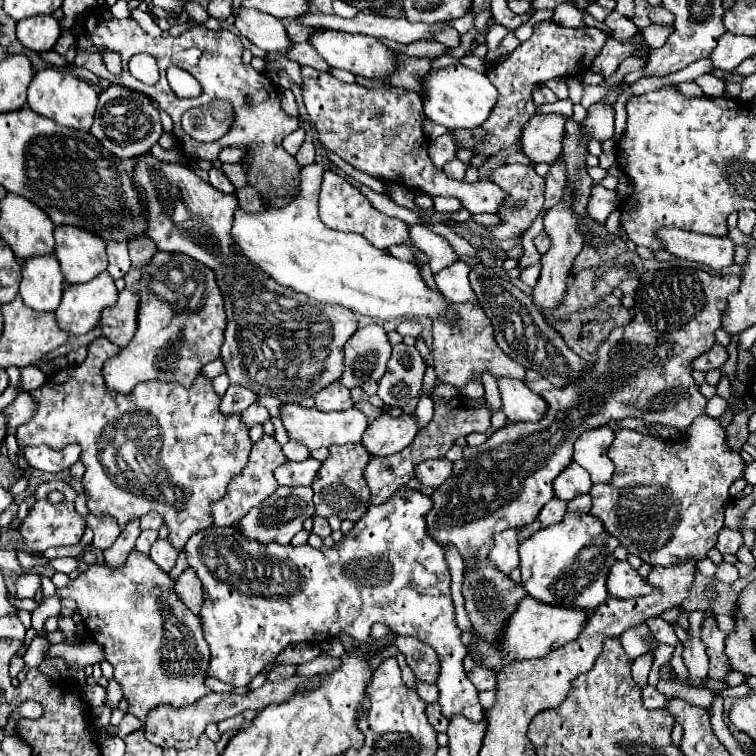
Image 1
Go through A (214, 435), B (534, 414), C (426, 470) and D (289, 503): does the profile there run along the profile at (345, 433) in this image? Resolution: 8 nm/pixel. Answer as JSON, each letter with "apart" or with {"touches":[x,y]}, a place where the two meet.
{"A":"apart","B":"apart","C":"apart","D":"apart"}

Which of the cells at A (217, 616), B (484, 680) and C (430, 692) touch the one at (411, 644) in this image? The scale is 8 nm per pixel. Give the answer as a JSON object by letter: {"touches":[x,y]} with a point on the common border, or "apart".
{"A":{"touches":[428,645]},"B":"apart","C":{"touches":[426,682]}}

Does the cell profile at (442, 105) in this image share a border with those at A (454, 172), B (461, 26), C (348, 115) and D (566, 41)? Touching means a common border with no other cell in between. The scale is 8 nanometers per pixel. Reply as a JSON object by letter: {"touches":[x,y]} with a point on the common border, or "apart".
{"A":"apart","B":"apart","C":{"touches":[423,107]},"D":{"touches":[490,112]}}

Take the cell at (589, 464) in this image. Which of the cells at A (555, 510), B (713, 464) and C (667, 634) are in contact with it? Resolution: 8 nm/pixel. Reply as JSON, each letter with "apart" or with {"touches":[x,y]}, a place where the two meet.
{"A":"apart","B":{"touches":[610,461]},"C":"apart"}

